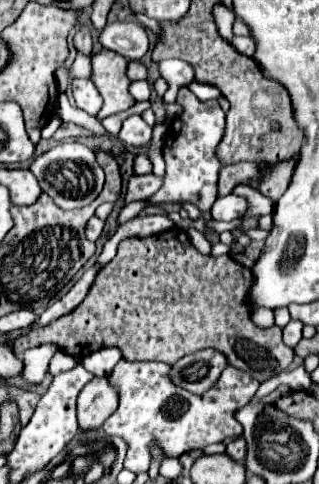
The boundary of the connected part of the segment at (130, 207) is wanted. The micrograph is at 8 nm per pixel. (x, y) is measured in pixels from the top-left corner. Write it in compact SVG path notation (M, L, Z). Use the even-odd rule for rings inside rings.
M136 201L136 203L128 203L122 211L120 211L120 215L118 215L118 225L122 225L122 223L126 223L126 221L130 221L130 219L134 219L142 209L146 209L146 207L150 207L150 205L142 205L142 201Z

